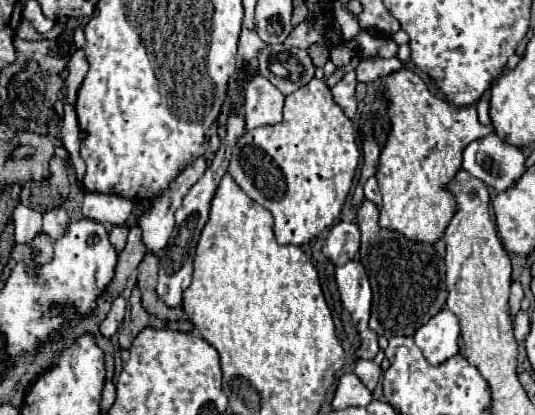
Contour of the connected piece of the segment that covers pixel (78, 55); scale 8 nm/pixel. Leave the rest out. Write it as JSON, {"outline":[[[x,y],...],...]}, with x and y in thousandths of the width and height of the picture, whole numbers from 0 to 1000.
{"outline":[[[144,116],[125,154],[129,164],[129,188],[121,193],[121,207],[125,207],[125,241],[136,251],[140,236],[144,236],[144,217],[163,178],[163,140],[159,140],[159,125],[151,116]]]}

